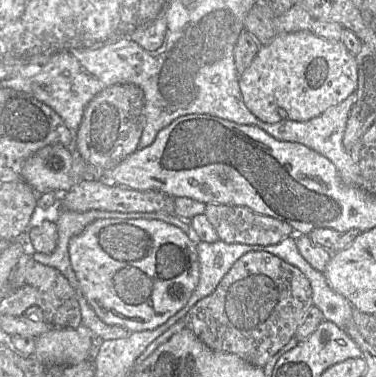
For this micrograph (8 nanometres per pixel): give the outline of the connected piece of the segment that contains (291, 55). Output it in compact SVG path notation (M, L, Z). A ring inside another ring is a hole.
M312 31L283 33L261 45L249 67L239 75L245 106L265 123L317 117L355 93L357 82L355 56L342 42L330 42Z

